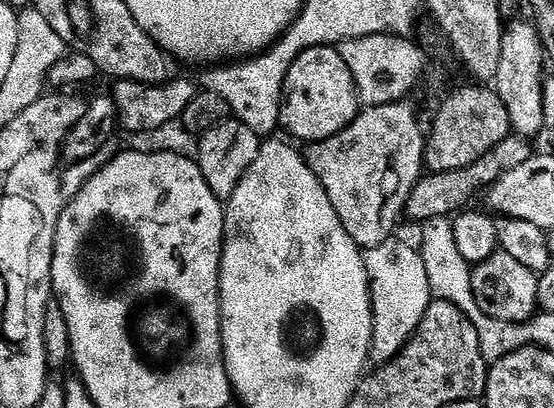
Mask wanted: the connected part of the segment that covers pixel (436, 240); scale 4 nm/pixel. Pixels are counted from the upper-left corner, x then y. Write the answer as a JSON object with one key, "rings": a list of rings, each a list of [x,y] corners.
{"rings":[[[433,218],[430,222],[424,223],[423,244],[420,250],[421,258],[424,260],[424,267],[427,268],[427,280],[430,291],[440,301],[455,304],[475,325],[479,338],[485,338],[485,346],[481,347],[485,362],[493,363],[493,342],[489,342],[489,326],[493,326],[495,318],[485,314],[474,296],[472,288],[472,265],[463,259],[456,246],[453,224],[449,218]]]}

